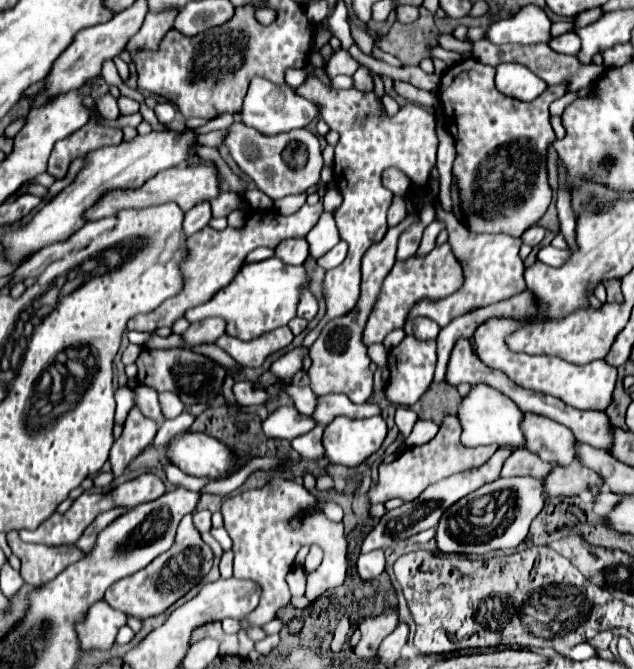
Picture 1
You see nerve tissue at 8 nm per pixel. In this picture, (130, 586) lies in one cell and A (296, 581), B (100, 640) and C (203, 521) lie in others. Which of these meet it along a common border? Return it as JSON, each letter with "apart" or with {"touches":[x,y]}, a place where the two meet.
{"A":"apart","B":{"touches":[113,608]},"C":{"touches":[194,525]}}

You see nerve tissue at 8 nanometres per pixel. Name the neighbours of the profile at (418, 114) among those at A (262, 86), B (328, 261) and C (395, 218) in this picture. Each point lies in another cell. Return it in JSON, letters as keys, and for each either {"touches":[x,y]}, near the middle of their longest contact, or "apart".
{"A":{"touches":[310,100]},"B":{"touches":[345,256]},"C":{"touches":[387,211]}}

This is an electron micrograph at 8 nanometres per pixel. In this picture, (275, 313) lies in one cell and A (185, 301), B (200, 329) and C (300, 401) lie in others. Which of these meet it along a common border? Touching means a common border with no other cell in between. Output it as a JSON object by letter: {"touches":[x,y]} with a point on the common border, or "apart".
{"A":{"touches":[216,291]},"B":{"touches":[214,316]},"C":"apart"}

